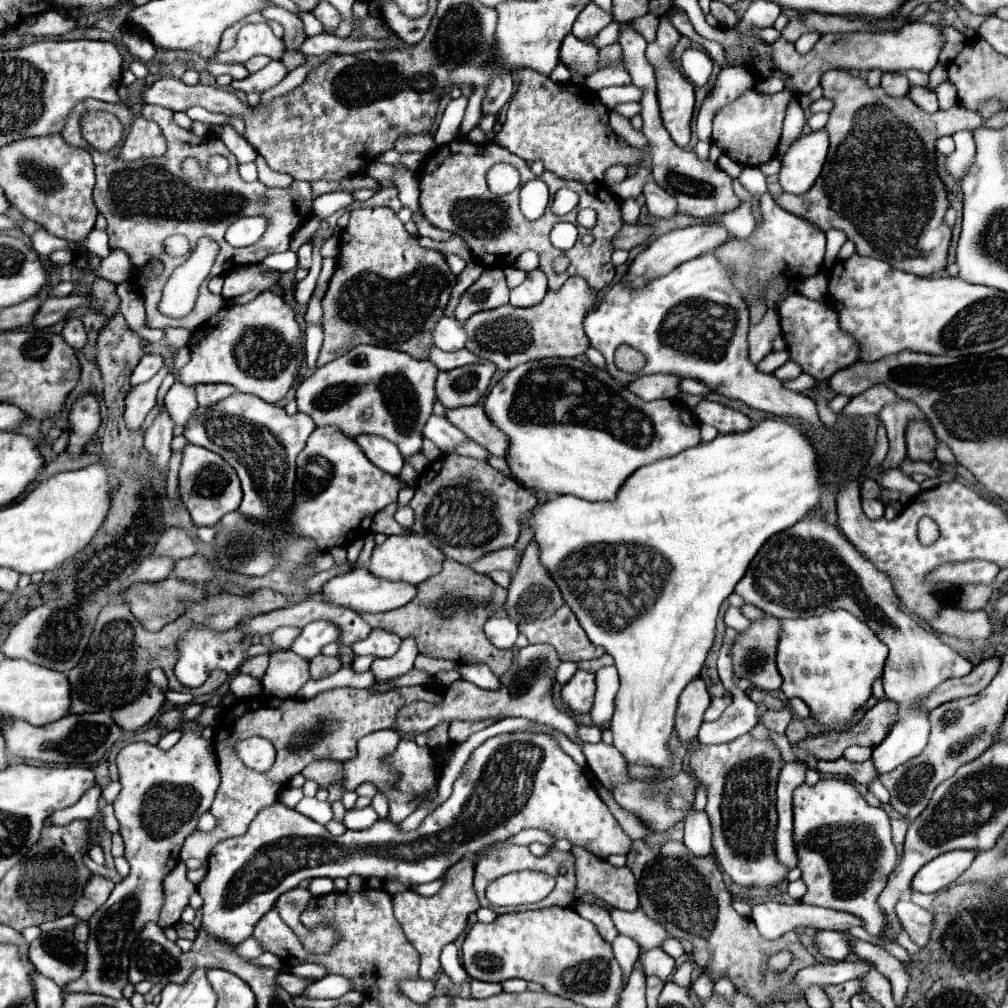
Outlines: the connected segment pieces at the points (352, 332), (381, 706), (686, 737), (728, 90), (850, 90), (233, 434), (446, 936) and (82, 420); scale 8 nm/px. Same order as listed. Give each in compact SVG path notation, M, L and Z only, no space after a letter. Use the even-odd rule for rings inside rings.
M361 207L351 211L349 225L339 231L339 255L335 261L337 269L321 301L325 339L317 367L361 343L427 359L429 347L433 347L431 331L443 317L455 283L443 253L421 247L389 207Z
M399 687L387 693L377 693L371 689L329 689L319 693L313 699L277 699L271 695L257 695L251 699L241 699L233 707L225 711L215 727L213 747L219 761L221 771L221 785L211 805L215 817L221 819L219 829L209 833L193 833L185 839L181 849L181 861L191 857L207 859L211 849L225 839L239 837L247 833L249 823L255 819L257 811L275 803L281 787L303 771L305 765L317 759L335 759L335 761L349 761L357 755L357 741L373 731L393 729L397 731L397 713L401 707L415 703L415 701L429 701L439 705L443 701L441 687ZM249 737L263 737L273 743L277 751L277 759L273 767L265 773L249 769L235 753L235 745Z
M693 679L679 697L679 709L675 719L675 731L681 741L691 743L697 739L699 725L703 723L703 713L709 707L711 697L703 679Z
M725 67L711 83L711 89L697 115L697 135L699 139L711 139L713 117L719 107L739 99L747 89L755 85L755 77L745 67Z
M843 69L827 71L821 77L823 95L829 97L835 107L831 109L829 123L825 131L829 135L831 147L827 153L827 161L823 165L823 173L817 177L815 185L803 195L779 193L773 195L777 205L781 205L789 213L797 213L811 223L815 223L821 231L841 229L847 239L851 239L857 247L859 255L881 259L893 265L899 271L913 273L919 277L929 277L947 267L947 253L951 245L951 227L945 221L945 213L949 207L947 189L937 173L937 155L935 141L943 135L951 135L963 129L977 129L983 125L983 117L979 113L967 111L961 105L953 105L947 111L925 113L921 111L909 97L889 97L881 87L871 89L857 75L845 73ZM907 193L919 193L919 201L907 201Z
M233 393L211 407L197 407L185 423L185 439L221 455L239 475L243 501L239 511L251 519L281 519L293 503L295 459L303 451L315 423L305 413L287 415L283 407L269 405L255 395Z
M463 857L461 861L451 865L441 879L443 887L433 897L419 897L415 893L393 895L395 917L401 923L409 943L413 943L413 947L421 955L421 967L419 967L421 979L433 979L433 975L439 971L441 949L447 943L453 943L467 929L469 915L479 909L479 901L473 891L473 863L469 857Z
M85 393L69 411L69 445L67 453L83 453L83 447L97 435L101 427L101 409L95 393Z

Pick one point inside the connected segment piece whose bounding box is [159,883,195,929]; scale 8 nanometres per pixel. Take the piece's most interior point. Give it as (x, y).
(176, 898)

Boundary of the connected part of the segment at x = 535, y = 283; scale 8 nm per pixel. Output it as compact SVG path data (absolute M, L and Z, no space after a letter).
M533 269L527 273L525 281L511 291L511 305L513 307L531 307L537 305L547 293L547 277L541 269Z

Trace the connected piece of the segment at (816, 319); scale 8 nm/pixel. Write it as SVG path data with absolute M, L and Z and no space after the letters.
M793 293L787 295L787 299L777 307L777 313L791 361L799 363L805 373L817 379L829 379L841 367L849 367L857 361L859 347L853 341L853 337L849 337L839 329L837 313L829 303L813 301L799 293Z

